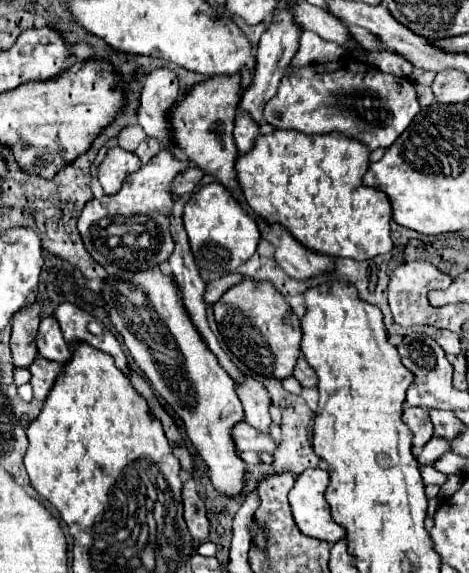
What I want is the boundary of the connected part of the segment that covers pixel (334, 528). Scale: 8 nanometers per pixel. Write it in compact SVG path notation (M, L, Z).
M320 468L304 470L296 478L294 488L290 490L290 506L294 522L304 536L336 544L346 534L344 528L340 528L330 516L328 502L324 498L328 480L330 476L326 470Z

